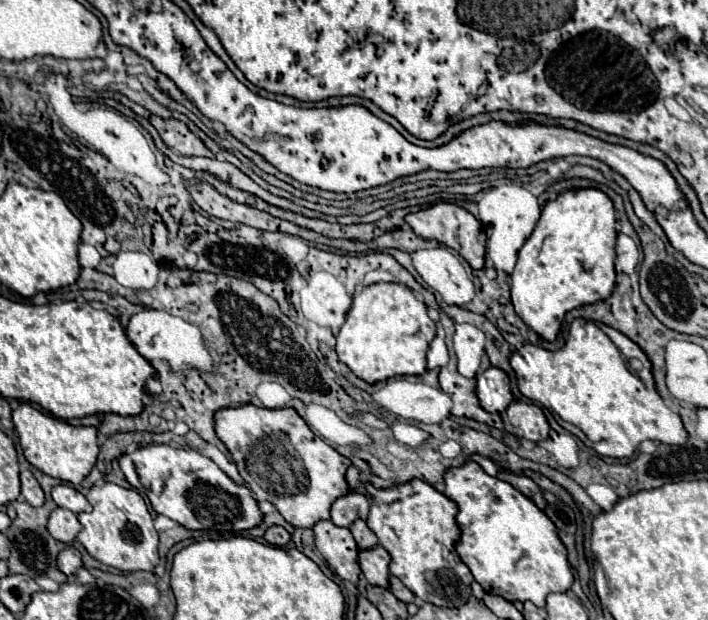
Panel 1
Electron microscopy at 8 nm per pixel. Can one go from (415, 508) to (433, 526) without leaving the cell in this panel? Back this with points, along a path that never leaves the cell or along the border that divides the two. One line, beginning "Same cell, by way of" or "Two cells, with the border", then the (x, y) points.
Same cell, by way of (432, 527)

